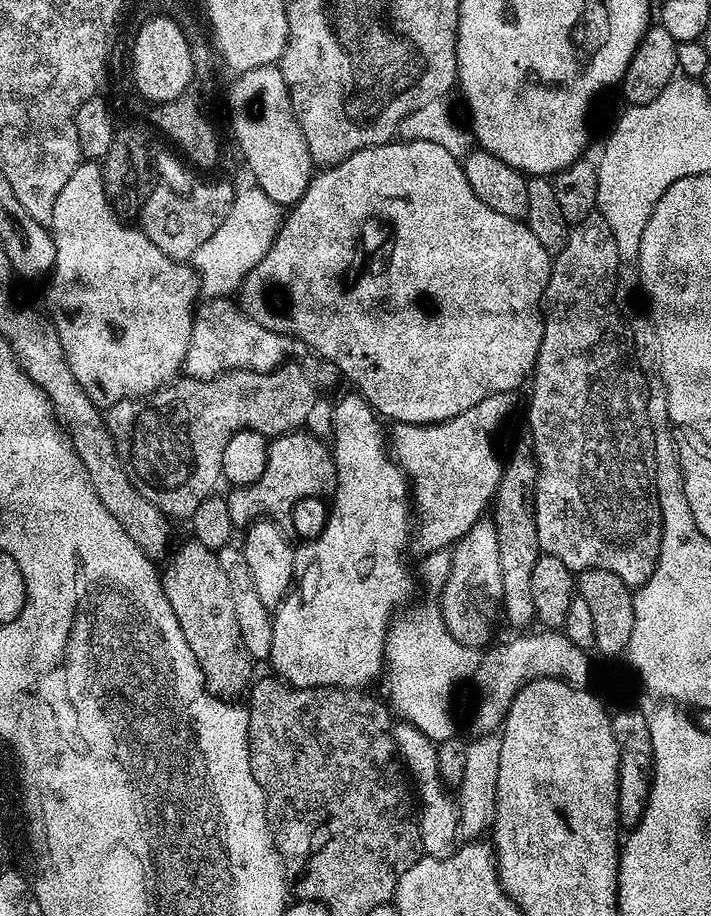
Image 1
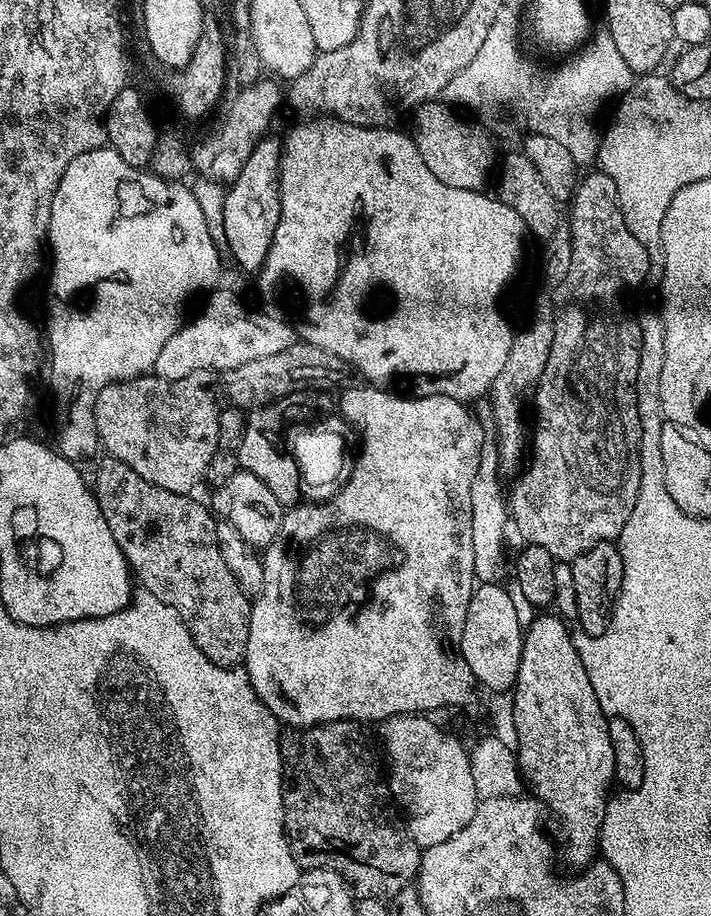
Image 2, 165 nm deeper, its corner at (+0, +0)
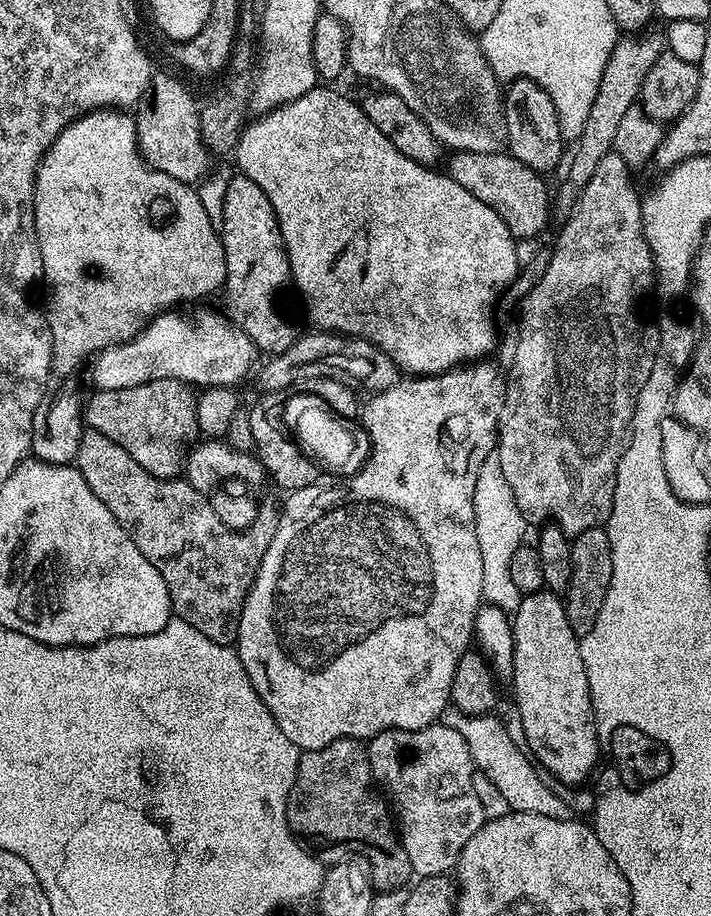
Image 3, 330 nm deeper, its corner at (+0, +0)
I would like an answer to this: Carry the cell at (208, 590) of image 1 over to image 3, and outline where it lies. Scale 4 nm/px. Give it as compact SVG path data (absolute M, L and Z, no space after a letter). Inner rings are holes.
M93 428L81 432L78 441L74 467L80 471L82 478L86 478L90 490L94 490L94 494L98 494L102 502L106 502L106 510L110 510L110 514L118 518L121 526L127 528L134 538L134 546L138 546L138 550L142 550L142 554L150 558L158 574L166 578L172 603L171 611L179 619L190 622L194 630L206 634L206 638L219 644L231 645L238 634L240 615L248 591L256 580L262 558L280 525L281 509L278 504L272 500L263 501L258 510L258 518L254 518L251 526L235 532L222 522L222 518L218 518L218 514L214 514L211 499L190 486L187 479L163 480L150 474L142 466L138 466L138 462L134 462L134 458L130 458L130 454L125 448L118 446L118 442L110 442L106 434Z

